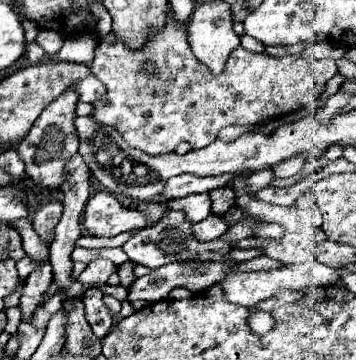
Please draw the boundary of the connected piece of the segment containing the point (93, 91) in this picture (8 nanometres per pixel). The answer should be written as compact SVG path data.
M88 76L88 78L76 80L74 86L80 92L80 102L94 104L94 102L98 102L98 98L104 96L104 86L96 76Z

